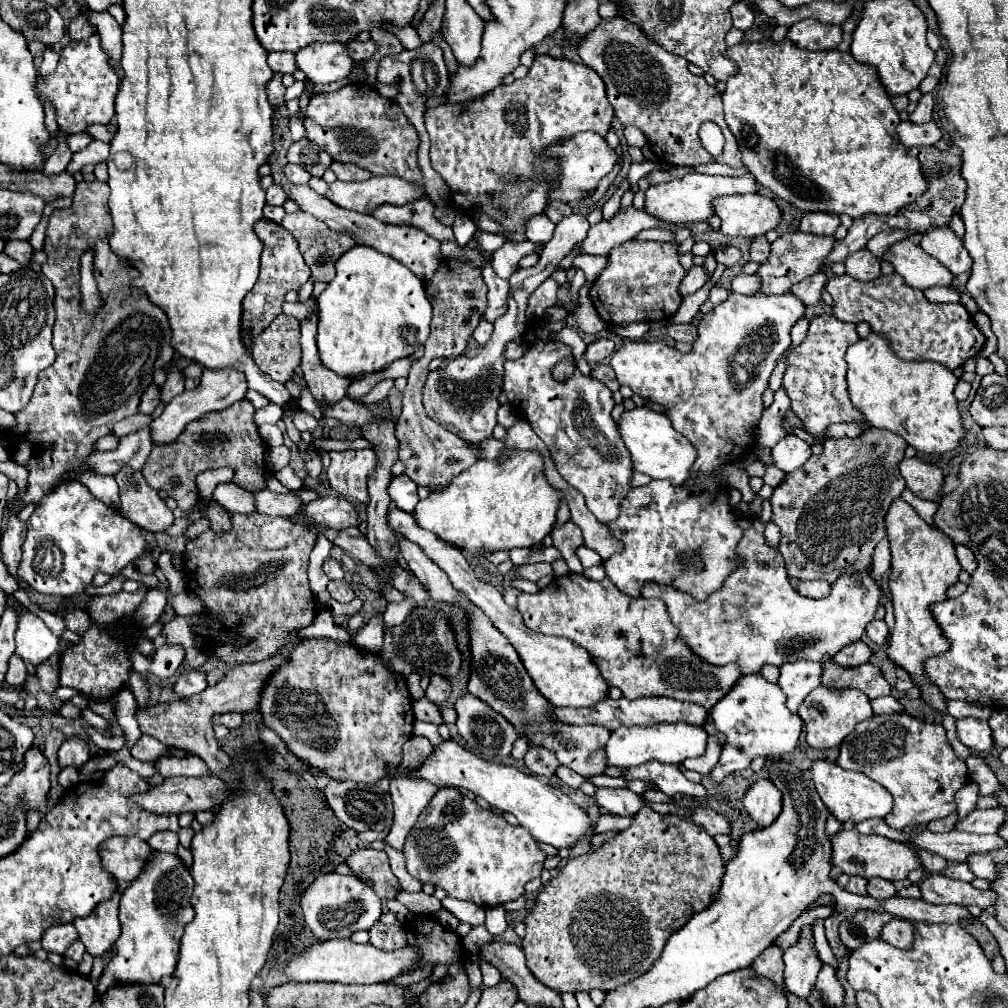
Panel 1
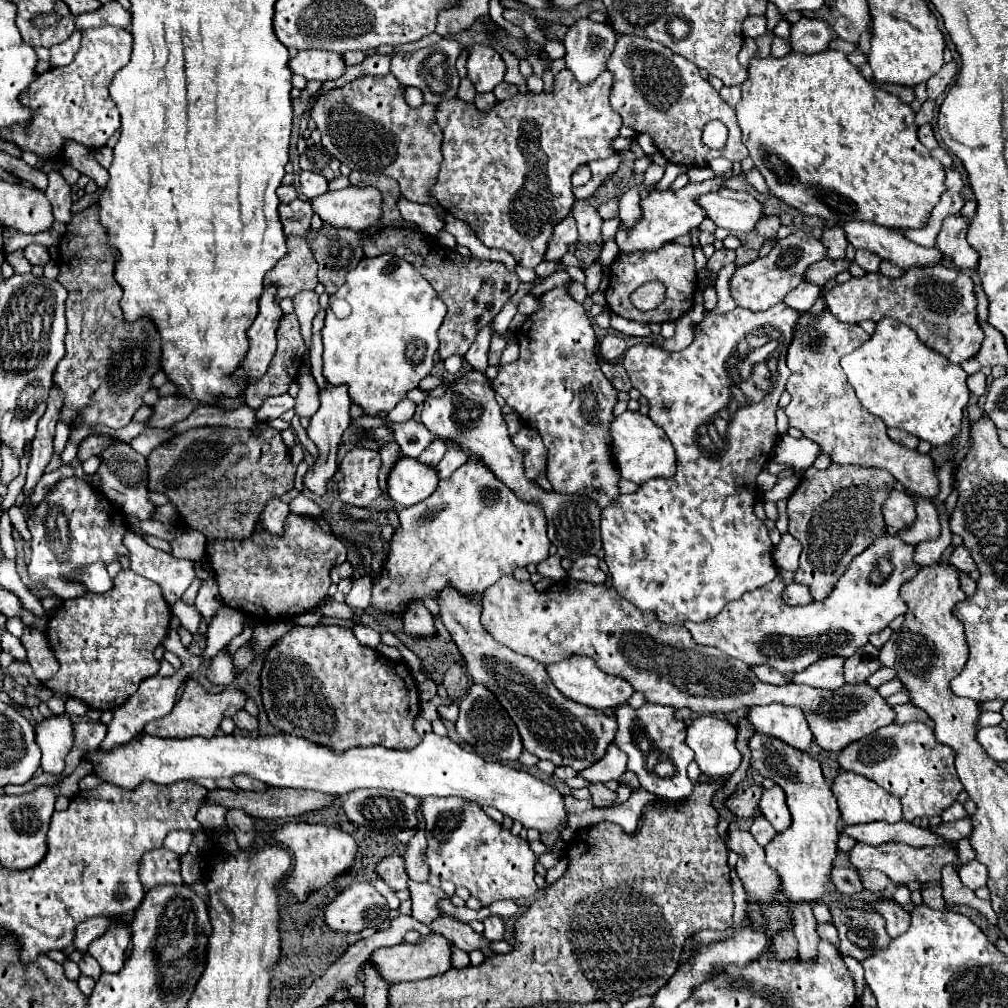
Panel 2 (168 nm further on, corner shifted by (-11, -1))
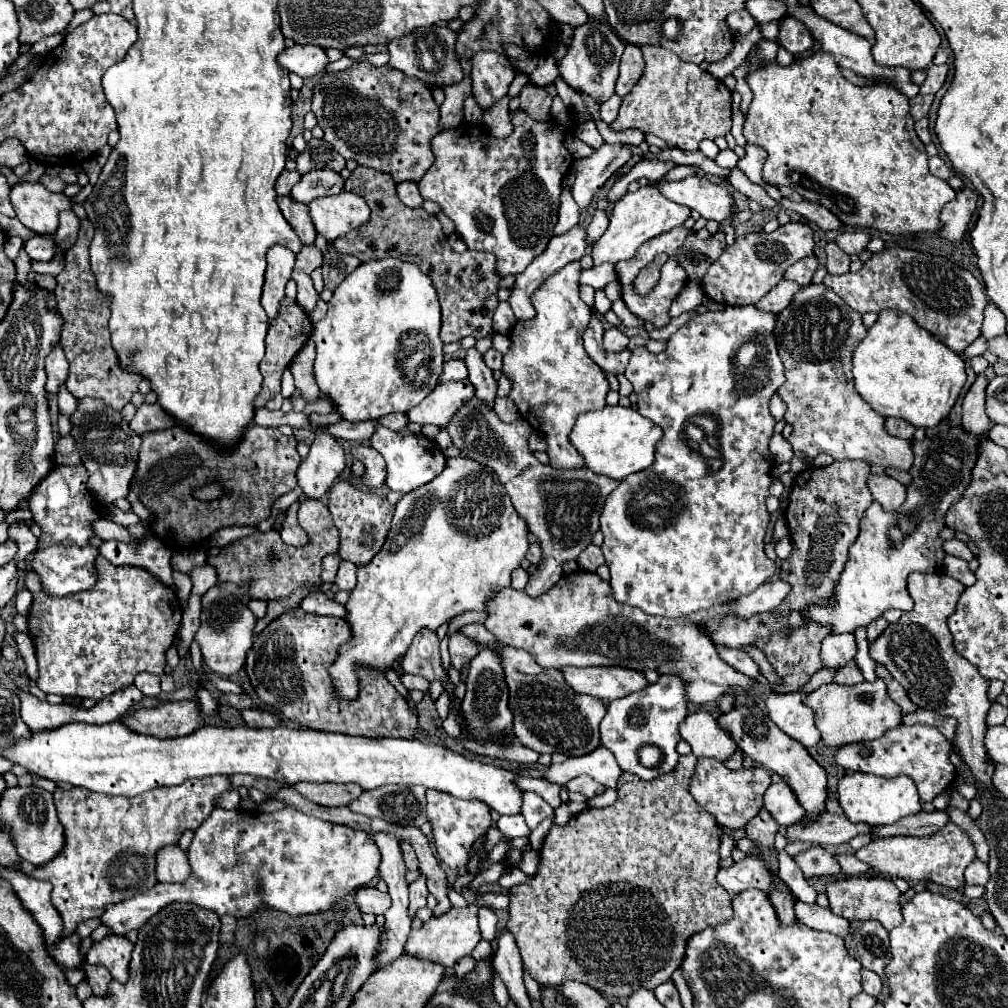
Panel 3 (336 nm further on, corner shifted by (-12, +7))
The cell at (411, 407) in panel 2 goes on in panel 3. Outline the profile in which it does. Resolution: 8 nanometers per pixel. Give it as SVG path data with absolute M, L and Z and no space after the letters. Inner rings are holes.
M462 379L462 381L448 381L448 383L438 383L432 393L422 399L416 407L406 411L408 421L426 425L438 425L446 427L456 413L456 409L474 395L474 387Z

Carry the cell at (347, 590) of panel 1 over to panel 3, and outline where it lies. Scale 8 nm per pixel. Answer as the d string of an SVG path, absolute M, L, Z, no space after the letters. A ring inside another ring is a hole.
M342 561L340 569L338 569L338 575L336 575L336 585L340 589L348 589L352 591L352 587L356 587L356 571L358 567L354 563L348 563L348 561Z

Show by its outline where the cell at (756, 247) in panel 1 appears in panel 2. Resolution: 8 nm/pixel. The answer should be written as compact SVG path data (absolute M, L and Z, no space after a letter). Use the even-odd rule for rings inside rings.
M763 215L763 219L757 221L755 229L757 229L757 233L759 233L761 237L769 239L769 237L775 237L775 235L777 235L779 225L781 225L781 223L779 223L779 217L777 217L777 215Z

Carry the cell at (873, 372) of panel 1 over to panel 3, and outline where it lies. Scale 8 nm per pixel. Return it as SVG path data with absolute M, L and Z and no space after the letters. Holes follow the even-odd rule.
M884 309L878 313L878 321L868 329L868 335L856 347L852 365L856 391L866 399L866 403L872 405L874 411L878 411L882 417L904 419L922 429L934 429L942 423L942 419L946 419L966 383L966 365L962 357L940 343L934 335L928 335L928 331L918 327L910 315L894 309Z

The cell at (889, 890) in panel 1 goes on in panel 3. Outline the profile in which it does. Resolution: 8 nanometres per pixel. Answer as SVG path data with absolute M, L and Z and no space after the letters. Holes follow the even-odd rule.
M836 855L836 859L838 859L842 871L844 871L848 877L858 877L858 875L864 875L864 873L870 871L870 867L868 867L864 861L856 859L854 855Z

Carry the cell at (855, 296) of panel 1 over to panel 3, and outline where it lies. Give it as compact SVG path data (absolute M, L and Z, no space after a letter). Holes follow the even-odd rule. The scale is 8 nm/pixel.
M894 247L872 255L858 273L826 275L824 285L858 313L880 313L882 309L908 313L922 329L932 333L958 355L980 337L986 291L970 271L944 257Z

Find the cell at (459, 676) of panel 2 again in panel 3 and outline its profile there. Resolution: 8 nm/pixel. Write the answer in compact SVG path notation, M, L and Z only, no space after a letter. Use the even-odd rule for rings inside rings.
M452 633L450 637L450 659L452 659L452 667L462 671L470 659L478 655L478 647L474 645L472 639L468 639L462 633Z

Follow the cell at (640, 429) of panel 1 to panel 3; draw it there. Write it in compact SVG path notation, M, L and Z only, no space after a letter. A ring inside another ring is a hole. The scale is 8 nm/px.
M606 405L600 411L582 413L570 433L570 441L582 453L588 469L622 481L628 475L644 471L652 465L656 457L656 443L662 439L662 433L662 427L656 427L650 419L644 419L636 409Z

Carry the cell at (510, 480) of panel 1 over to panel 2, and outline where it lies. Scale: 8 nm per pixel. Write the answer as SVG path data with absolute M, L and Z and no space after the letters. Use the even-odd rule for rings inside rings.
M467 461L451 477L441 479L435 493L423 503L407 509L401 507L397 515L399 527L389 539L387 559L381 565L381 579L373 585L371 617L377 617L375 611L403 617L409 603L423 603L425 597L437 599L445 587L453 587L461 595L473 599L473 595L485 593L485 589L503 575L513 575L519 567L541 563L549 555L551 543L547 539L547 521L543 519L543 511L517 499L513 491L503 487L503 483L499 483L499 479L495 479L495 475L491 475L491 471L477 461Z

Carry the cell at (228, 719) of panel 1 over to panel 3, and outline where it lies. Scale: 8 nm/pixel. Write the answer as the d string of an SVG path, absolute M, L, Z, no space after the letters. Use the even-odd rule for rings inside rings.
M244 709L244 711L242 711L242 719L246 721L248 727L254 727L254 729L260 729L260 727L276 727L276 725L280 725L278 717L266 713L266 711L260 711L260 709Z

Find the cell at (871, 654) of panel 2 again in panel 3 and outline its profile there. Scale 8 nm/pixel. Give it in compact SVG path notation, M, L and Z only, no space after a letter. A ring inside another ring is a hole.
M852 659L852 663L846 663L844 667L840 667L836 671L836 677L834 677L834 683L840 683L840 685L856 685L856 683L862 683L864 677L856 665L856 661Z

